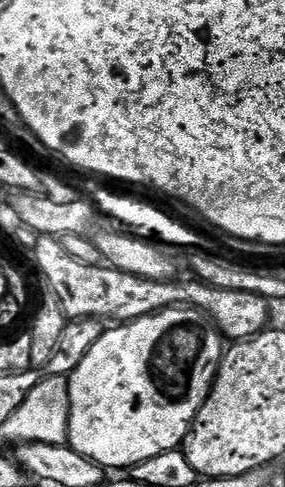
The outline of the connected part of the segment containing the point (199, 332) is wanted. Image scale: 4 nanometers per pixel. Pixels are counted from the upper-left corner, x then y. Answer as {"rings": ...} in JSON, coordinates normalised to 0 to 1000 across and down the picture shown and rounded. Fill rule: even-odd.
{"rings":[[[632,628],[621,632],[582,632],[561,641],[544,641],[530,649],[498,649],[477,657],[449,657],[414,669],[389,669],[365,680],[354,694],[284,735],[284,752],[253,764],[242,774],[242,825],[249,828],[249,848],[242,850],[242,875],[235,877],[235,912],[326,951],[347,953],[372,965],[393,961],[432,961],[453,965],[474,953],[509,949],[509,940],[551,940],[551,932],[618,926],[656,901],[656,885],[670,881],[670,869],[691,858],[705,834],[726,821],[740,805],[740,795],[754,782],[754,770],[768,764],[768,745],[782,741],[789,721],[789,692],[765,674],[754,671],[737,649],[723,641],[702,641],[695,632],[667,628]]]}

